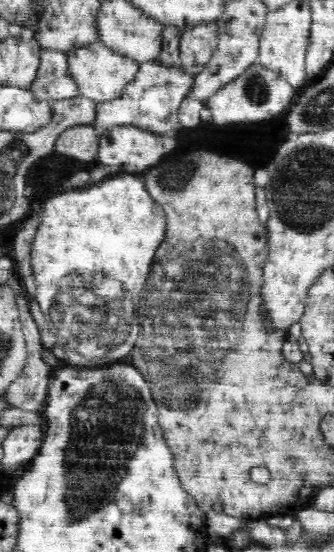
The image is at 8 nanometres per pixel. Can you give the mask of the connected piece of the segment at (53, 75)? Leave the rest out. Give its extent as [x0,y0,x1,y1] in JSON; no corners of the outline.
[30,50,77,102]

